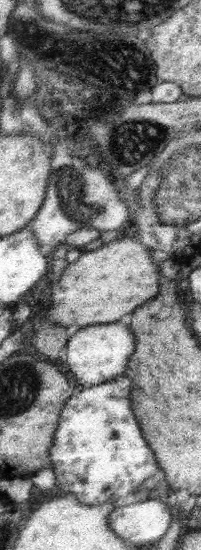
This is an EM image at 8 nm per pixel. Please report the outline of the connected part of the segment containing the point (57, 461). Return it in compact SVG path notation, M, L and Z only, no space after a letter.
M124 375L100 385L83 387L67 401L53 446L50 448L57 489L61 494L78 496L84 505L114 503L120 497L134 495L134 490L138 491L140 485L145 485L149 477L156 475L160 470L163 471L132 409L130 393L132 381L130 376Z

